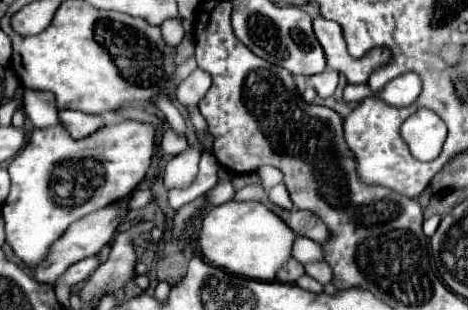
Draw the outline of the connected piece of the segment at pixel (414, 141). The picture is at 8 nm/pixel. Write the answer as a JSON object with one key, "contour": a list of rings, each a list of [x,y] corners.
{"contour":[[[418,110],[402,124],[400,134],[416,159],[431,161],[442,150],[446,140],[446,124],[442,124],[434,112]]]}

